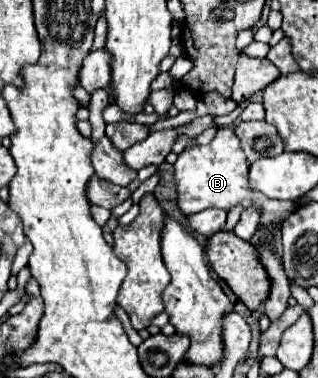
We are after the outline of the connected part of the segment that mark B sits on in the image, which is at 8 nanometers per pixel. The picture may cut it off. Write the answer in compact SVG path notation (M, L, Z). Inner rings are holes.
M221 127L209 145L201 145L201 147L193 145L193 147L185 149L179 155L177 163L173 165L177 207L183 213L191 215L191 213L199 213L209 207L231 211L237 205L243 209L247 209L247 205L259 205L259 209L263 209L261 225L275 225L275 221L279 221L279 217L287 219L295 211L295 203L273 201L263 195L257 195L247 185L247 171L249 171L249 163L245 159L245 153L239 147L237 135L229 127Z

